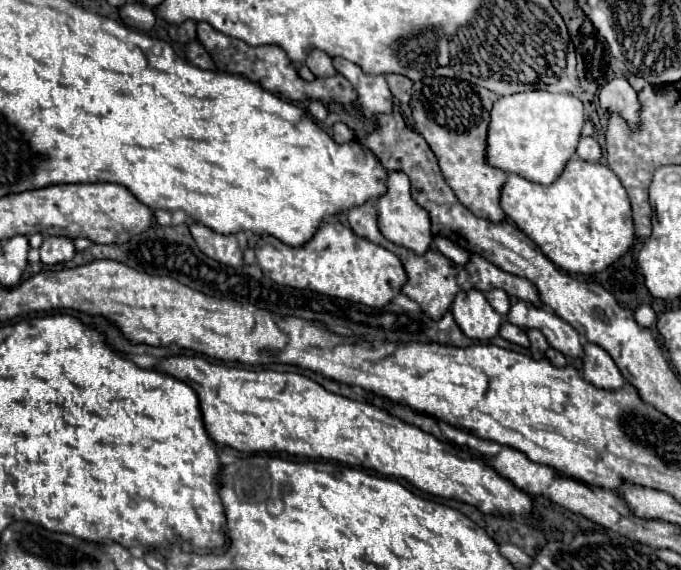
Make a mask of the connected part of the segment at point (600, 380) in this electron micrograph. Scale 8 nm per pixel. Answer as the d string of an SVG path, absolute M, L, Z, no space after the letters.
M585 344L583 378L603 390L619 390L625 386L625 378L613 364L613 358L597 344Z

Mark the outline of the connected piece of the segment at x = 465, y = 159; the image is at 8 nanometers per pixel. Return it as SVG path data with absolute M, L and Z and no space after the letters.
M423 78L413 84L411 110L417 132L423 134L437 156L441 174L455 196L473 214L499 222L505 214L499 206L499 194L505 184L505 172L485 164L485 136L489 110L499 96L487 88L469 84L459 78Z

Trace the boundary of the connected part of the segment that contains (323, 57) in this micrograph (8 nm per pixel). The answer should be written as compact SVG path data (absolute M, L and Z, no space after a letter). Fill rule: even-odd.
M313 50L313 52L307 56L305 64L311 68L311 72L313 72L317 78L327 78L327 76L335 76L335 74L337 74L331 56L327 56L323 50Z

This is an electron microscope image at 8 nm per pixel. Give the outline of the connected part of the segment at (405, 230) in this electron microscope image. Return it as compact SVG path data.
M389 172L387 176L387 192L377 198L377 208L379 208L379 230L385 234L387 240L393 244L411 248L417 254L425 254L425 250L431 246L431 230L429 230L429 214L417 206L417 202L409 194L409 178L403 172Z

